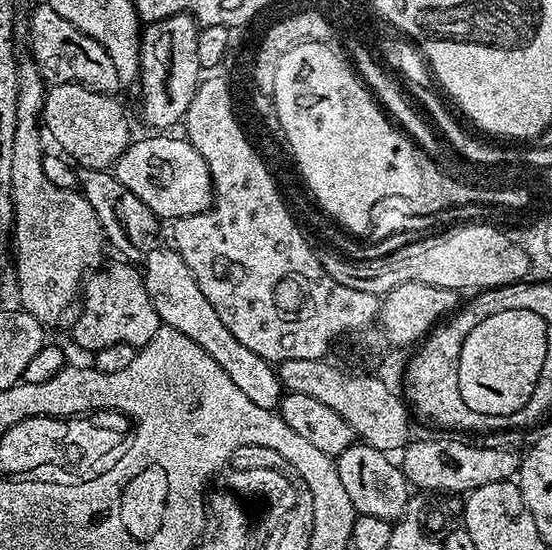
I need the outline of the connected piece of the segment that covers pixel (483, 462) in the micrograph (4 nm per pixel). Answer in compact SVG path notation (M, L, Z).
M454 438L458 440L418 440L411 439L405 448L401 449L400 467L402 473L406 476L406 483L415 489L421 490L426 494L434 494L430 492L462 492L469 493L472 488L480 486L488 486L488 482L500 482L501 480L509 480L518 471L520 456L517 451L501 448L500 450L484 450L483 448L475 448L473 443L464 441L462 438Z

